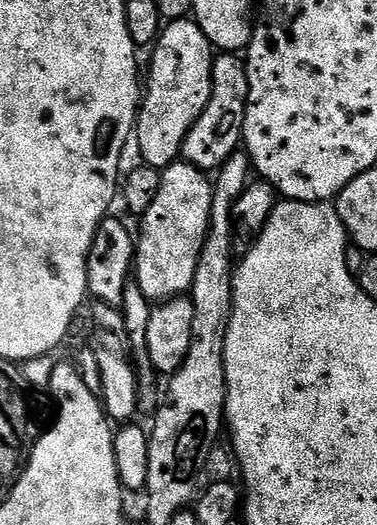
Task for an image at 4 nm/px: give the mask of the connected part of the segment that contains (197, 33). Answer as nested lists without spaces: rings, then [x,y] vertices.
[[[186,17],[166,22],[162,26],[161,33],[151,48],[151,54],[153,54],[153,60],[149,63],[149,79],[147,75],[141,106],[137,112],[135,143],[137,139],[137,151],[141,154],[140,162],[144,166],[164,169],[181,159],[181,146],[187,133],[191,133],[195,121],[199,121],[203,109],[207,109],[207,101],[211,101],[213,88],[211,69],[215,58],[215,48],[197,24],[196,19]]]

